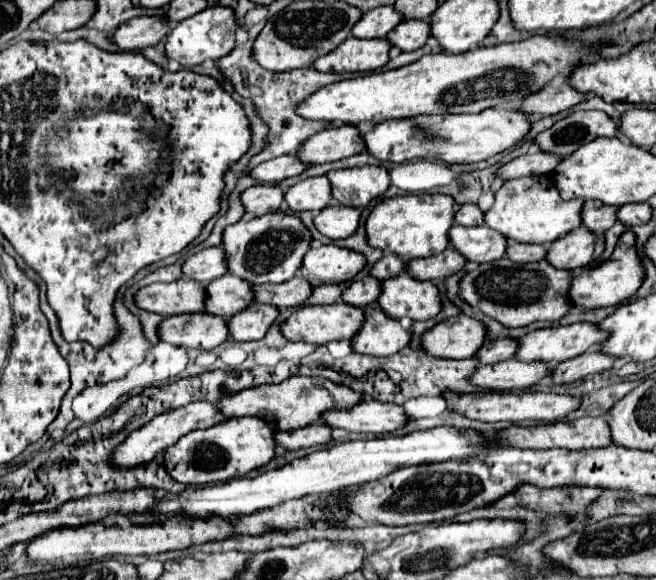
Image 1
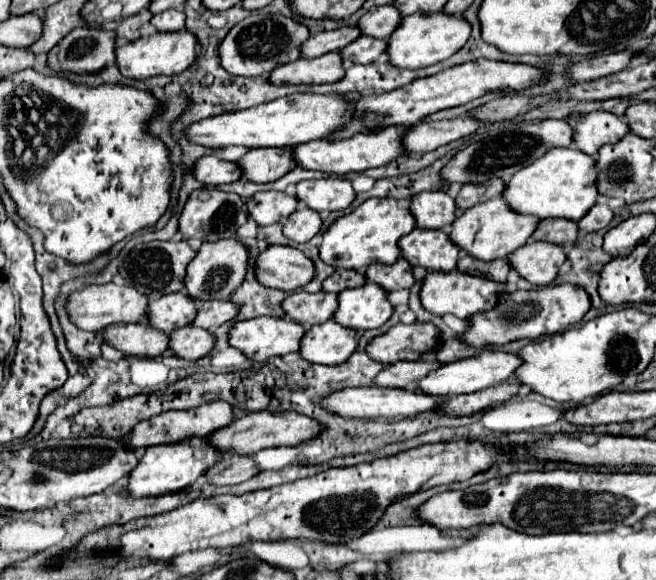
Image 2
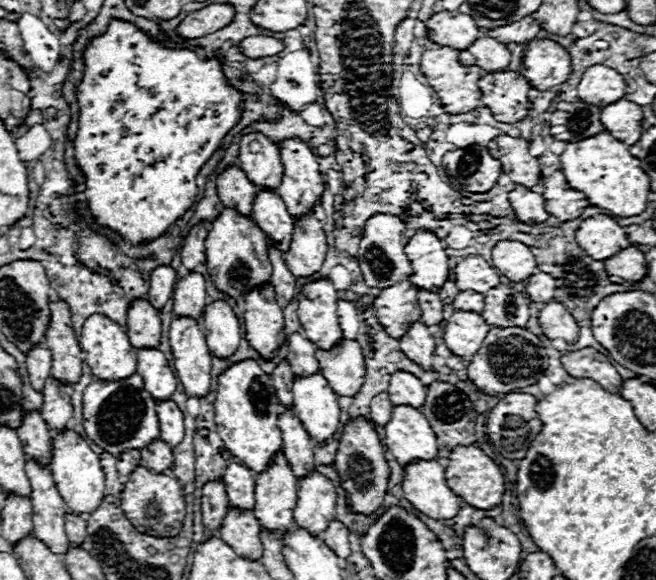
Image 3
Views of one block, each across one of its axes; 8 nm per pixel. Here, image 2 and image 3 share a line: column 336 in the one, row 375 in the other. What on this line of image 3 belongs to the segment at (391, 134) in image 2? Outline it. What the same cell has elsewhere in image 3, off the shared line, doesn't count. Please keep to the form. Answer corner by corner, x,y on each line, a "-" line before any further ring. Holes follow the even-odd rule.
138,348
138,370
146,390
156,400
168,400
176,390
176,376
158,348

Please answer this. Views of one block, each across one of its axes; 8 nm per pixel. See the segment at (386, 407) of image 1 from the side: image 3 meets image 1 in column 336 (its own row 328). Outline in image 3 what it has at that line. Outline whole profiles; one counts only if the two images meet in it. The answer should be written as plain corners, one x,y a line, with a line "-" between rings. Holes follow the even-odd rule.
414,322
408,332
400,338
400,350
412,358
412,362
424,366
424,370
432,368
432,356
436,350
434,338
428,332
428,326
422,322

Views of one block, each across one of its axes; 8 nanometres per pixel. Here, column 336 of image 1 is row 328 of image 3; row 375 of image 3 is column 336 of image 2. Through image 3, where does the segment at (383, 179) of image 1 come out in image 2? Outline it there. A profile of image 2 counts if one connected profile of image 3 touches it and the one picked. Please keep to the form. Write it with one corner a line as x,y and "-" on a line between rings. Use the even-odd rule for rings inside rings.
340,176
320,178
320,180
302,180
296,184
296,196
308,208
324,214
332,210
344,210
354,202
352,182

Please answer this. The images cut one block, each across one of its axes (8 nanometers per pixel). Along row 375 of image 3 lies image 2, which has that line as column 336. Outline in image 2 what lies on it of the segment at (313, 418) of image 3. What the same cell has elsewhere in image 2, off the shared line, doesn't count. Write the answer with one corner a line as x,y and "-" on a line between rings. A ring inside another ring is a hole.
366,282
360,288
340,292
334,320
346,328
370,330
380,328
392,314
394,306
388,300
388,292
378,284

